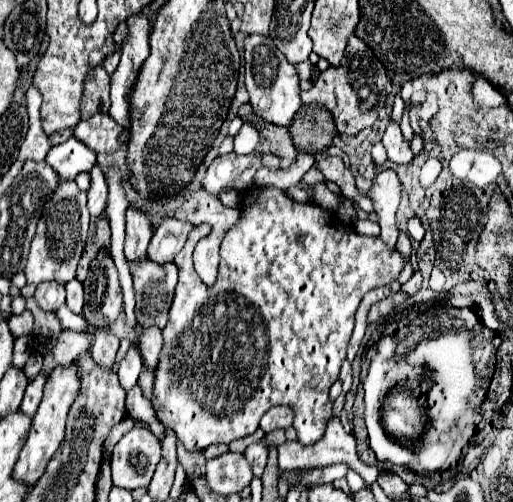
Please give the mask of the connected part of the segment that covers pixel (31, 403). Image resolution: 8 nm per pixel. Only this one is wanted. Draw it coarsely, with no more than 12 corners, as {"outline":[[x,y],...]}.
{"outline":[[41,372],[25,390],[21,412],[35,416],[45,376]]}

